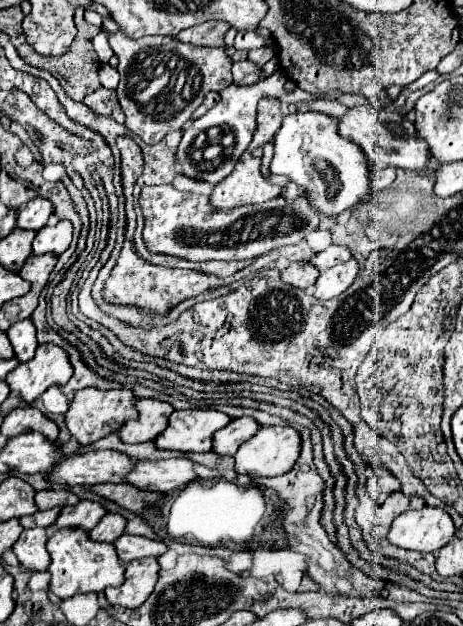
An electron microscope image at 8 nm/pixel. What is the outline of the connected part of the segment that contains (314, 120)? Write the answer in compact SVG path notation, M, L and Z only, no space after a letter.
M296 112L284 118L282 128L274 136L274 158L270 162L270 172L284 174L302 186L310 198L310 204L326 216L344 212L370 190L368 164L362 148L338 134L336 118L320 112Z

